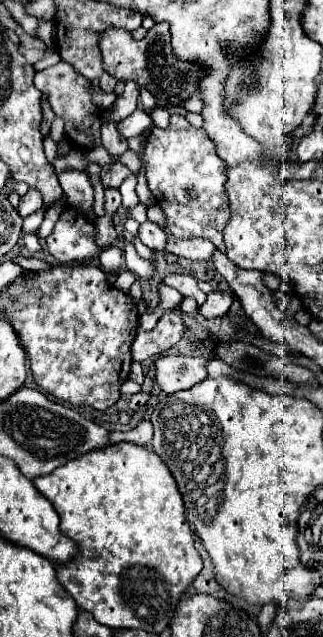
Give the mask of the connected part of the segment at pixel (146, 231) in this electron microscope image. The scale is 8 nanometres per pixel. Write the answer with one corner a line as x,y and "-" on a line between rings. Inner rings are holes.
154,222
140,224
138,238
152,250
164,250
164,246
166,246
166,232
160,226
156,226

